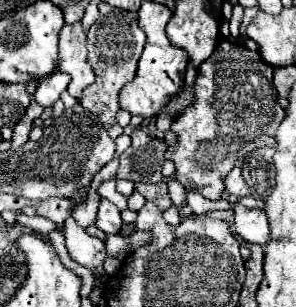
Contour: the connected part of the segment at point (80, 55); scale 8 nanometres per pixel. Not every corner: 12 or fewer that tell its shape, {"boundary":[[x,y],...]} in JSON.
{"boundary":[[81,24],[59,34],[59,70],[71,74],[67,92],[81,100],[95,82]]}

